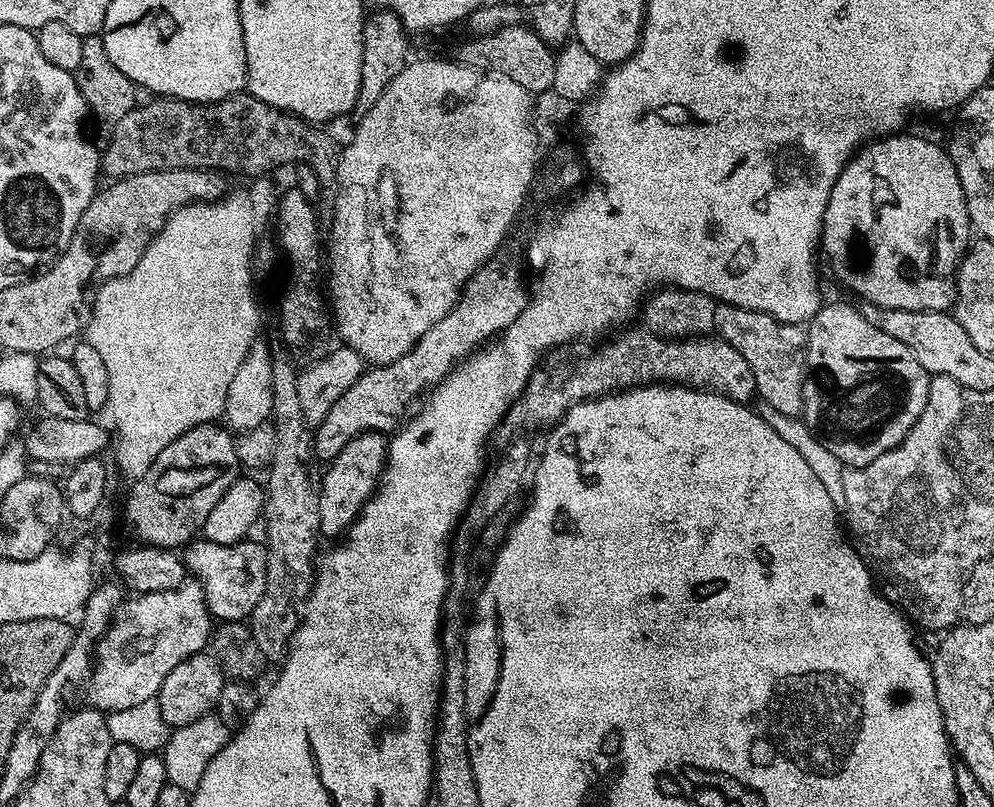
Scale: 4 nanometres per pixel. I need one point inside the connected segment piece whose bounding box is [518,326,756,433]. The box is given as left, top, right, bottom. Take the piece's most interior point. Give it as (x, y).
(565, 378)

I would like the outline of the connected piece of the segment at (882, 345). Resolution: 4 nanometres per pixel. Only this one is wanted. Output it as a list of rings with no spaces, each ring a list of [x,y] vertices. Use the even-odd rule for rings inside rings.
[[[825,303],[807,321],[806,335],[806,368],[810,378],[804,382],[802,419],[814,438],[818,438],[841,464],[850,468],[866,466],[874,462],[874,458],[899,446],[908,437],[914,422],[918,422],[922,410],[926,410],[930,373],[918,366],[918,358],[914,358],[898,338],[890,338],[890,334],[882,334],[878,326],[866,322],[859,307],[851,308],[848,304]]]

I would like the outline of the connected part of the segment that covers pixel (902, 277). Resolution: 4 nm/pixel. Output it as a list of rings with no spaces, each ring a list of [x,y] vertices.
[[[893,134],[879,137],[859,149],[849,160],[848,164],[838,174],[838,182],[830,190],[830,198],[826,202],[824,215],[824,231],[822,233],[822,252],[828,255],[832,263],[832,272],[848,288],[853,288],[861,297],[861,301],[876,304],[880,308],[890,310],[930,310],[943,312],[953,307],[956,299],[956,269],[960,267],[960,260],[970,243],[970,225],[968,223],[968,203],[962,194],[962,182],[958,178],[958,170],[954,162],[948,157],[947,151],[940,148],[932,140],[923,140],[920,136],[904,136]]]

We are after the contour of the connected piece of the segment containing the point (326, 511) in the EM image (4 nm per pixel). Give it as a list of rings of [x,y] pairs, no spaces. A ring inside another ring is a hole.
[[[363,432],[358,434],[346,446],[342,446],[342,454],[327,461],[324,477],[318,480],[320,497],[318,498],[318,514],[320,515],[320,536],[343,537],[348,527],[354,523],[364,503],[375,494],[380,478],[384,474],[384,463],[388,461],[388,440],[383,432]]]

